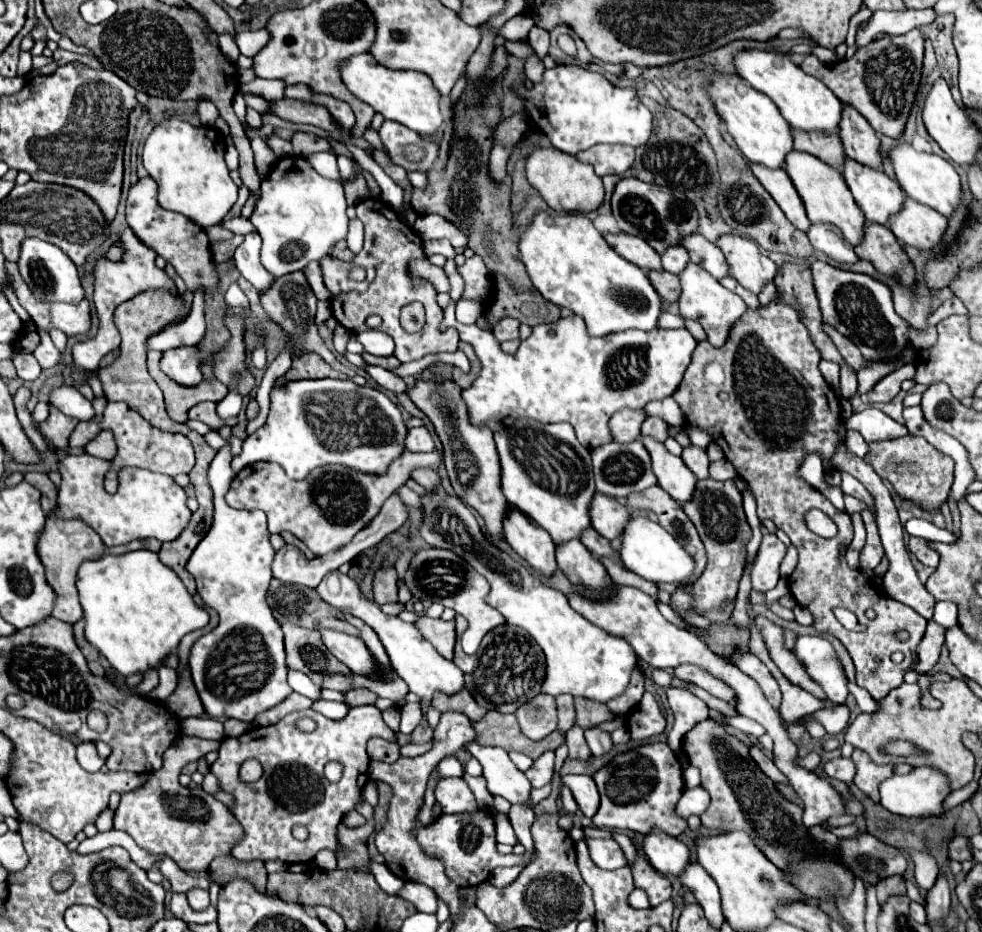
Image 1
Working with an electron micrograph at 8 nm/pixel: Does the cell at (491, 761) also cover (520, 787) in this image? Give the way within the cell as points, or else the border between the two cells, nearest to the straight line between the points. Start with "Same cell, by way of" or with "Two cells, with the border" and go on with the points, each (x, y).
Same cell, by way of (503, 778)

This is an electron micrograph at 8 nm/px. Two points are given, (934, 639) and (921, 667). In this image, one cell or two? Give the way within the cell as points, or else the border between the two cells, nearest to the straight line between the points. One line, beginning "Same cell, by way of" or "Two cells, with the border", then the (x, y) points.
Same cell, by way of (922, 667)

